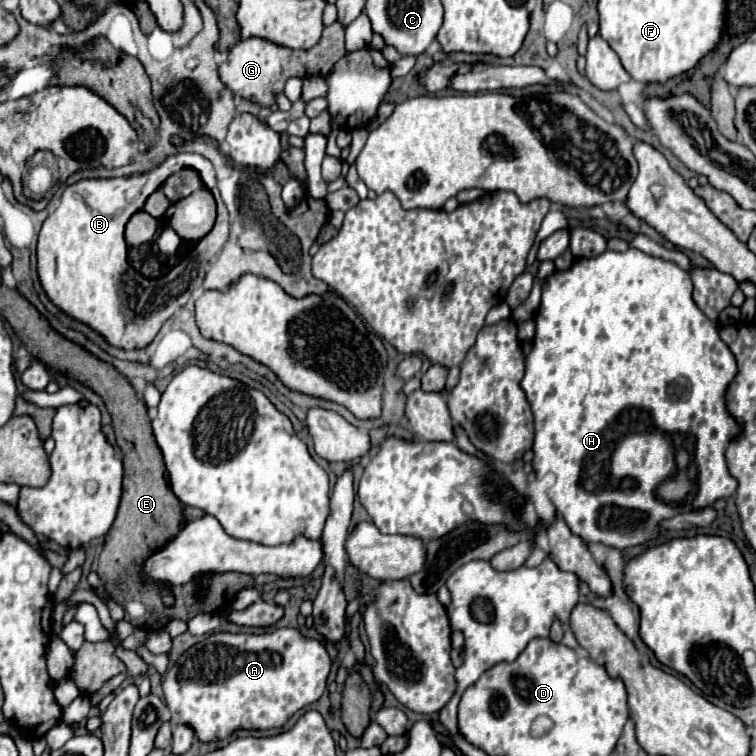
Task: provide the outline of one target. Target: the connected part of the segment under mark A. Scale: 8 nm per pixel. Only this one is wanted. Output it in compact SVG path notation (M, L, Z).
M281 628L281 630L273 630L273 632L265 632L265 634L229 634L229 632L219 632L219 634L211 634L209 638L197 642L195 646L191 646L177 662L175 666L167 672L165 680L163 680L163 694L165 694L165 702L171 710L171 718L175 724L187 724L197 732L197 738L201 742L213 742L213 740L223 740L227 738L231 732L239 730L239 728L257 728L257 730L265 730L265 728L281 728L297 710L305 708L307 704L313 704L321 698L321 694L327 688L327 676L331 670L331 658L325 650L325 646L317 640L305 638L301 636L297 630L293 628Z

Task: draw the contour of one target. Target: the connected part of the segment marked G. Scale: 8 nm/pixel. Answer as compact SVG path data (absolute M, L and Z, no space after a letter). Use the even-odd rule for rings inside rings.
M333 22L331 26L325 26L319 44L315 44L311 50L291 50L287 46L279 46L275 42L255 36L241 40L229 50L227 62L219 66L219 76L233 94L239 94L261 106L269 106L273 104L273 94L283 92L287 78L301 74L321 74L321 76L327 74L327 70L347 52L343 34L345 34L343 24Z

